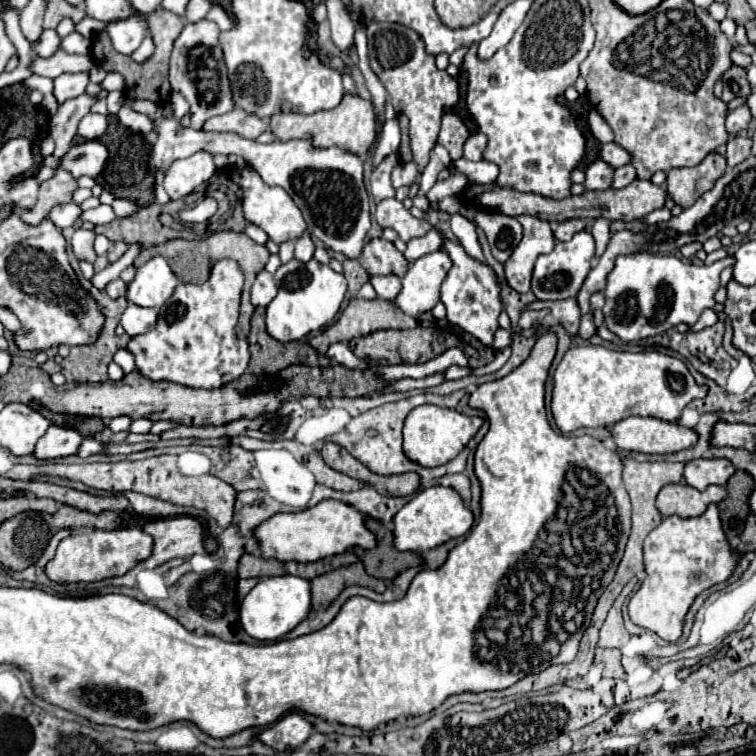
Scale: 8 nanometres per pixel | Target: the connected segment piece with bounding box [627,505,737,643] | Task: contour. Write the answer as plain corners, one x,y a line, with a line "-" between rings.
709,505
707,511
701,517
693,517
693,519
681,519
677,515
665,517
661,521
659,527
655,527
643,545
643,563
645,563
645,573
647,577
643,579
639,591
633,593
633,597
629,599
627,611
629,617
635,625
649,629
653,633
657,633
661,639
665,641
677,641
683,633
683,617
689,611
689,605
693,603
693,599
707,587
715,585
715,583
723,583
729,579
729,575
733,573
735,565
737,565
737,557
735,553
729,549
729,543
725,539
725,533
721,529
721,519
719,519
719,511
717,505

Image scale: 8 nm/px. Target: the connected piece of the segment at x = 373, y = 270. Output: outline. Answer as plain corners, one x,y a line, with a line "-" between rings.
371,239
361,253
361,265
367,269
369,275
389,275
395,273
399,277
405,275
409,263
405,261
403,253
395,249
393,243
385,239

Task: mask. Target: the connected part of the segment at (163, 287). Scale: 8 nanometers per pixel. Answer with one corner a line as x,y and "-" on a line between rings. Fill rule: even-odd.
163,257
149,259
137,269
135,279
127,287
127,299
141,307
161,307
179,285
175,273

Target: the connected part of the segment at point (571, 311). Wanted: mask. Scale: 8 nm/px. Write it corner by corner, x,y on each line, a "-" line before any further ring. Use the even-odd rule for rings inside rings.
573,297
563,299
563,301
535,301
527,309
543,309
543,307
549,307
553,317
557,319
557,323
561,323
571,335
577,333
581,311
579,311
579,305

